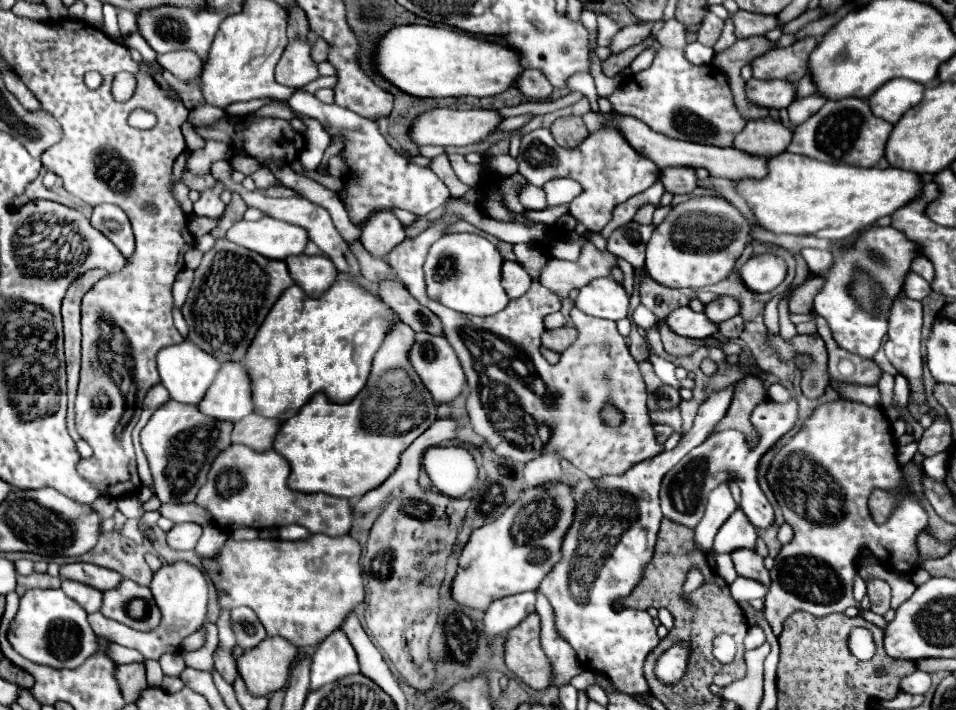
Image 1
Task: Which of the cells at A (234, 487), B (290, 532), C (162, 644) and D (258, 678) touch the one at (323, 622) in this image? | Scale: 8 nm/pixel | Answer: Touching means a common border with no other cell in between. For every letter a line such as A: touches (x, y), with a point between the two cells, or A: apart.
A: touches (329, 535)
B: touches (294, 540)
C: touches (206, 575)
D: touches (285, 639)

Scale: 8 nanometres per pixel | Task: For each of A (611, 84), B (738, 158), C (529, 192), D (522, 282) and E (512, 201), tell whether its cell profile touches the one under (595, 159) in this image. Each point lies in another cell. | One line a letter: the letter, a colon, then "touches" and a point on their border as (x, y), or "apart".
A: apart
B: touches (633, 147)
C: touches (535, 185)
D: apart
E: touches (523, 178)

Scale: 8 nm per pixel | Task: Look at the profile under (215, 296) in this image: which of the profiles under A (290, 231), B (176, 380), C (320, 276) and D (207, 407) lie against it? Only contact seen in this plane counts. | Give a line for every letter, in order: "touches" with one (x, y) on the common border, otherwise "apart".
A: touches (253, 251)
B: touches (203, 350)
C: touches (288, 271)
D: touches (232, 360)

